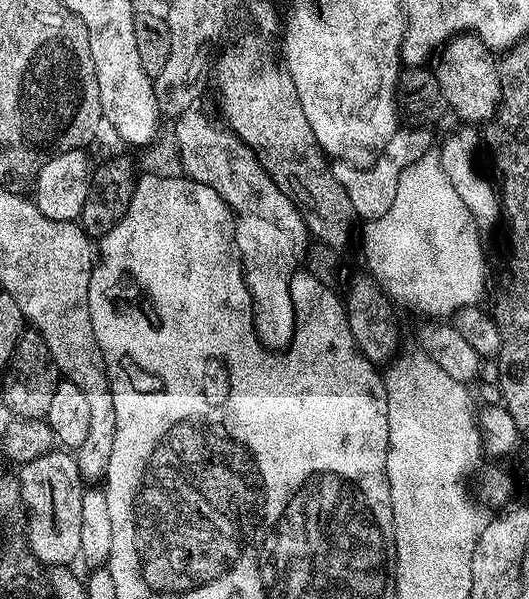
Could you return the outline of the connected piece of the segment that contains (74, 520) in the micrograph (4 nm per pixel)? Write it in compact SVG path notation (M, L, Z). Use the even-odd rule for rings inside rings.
M53 449L40 457L23 463L17 468L16 478L20 485L23 506L28 515L27 539L33 555L45 566L69 566L78 559L80 551L81 510L86 485L82 482L77 458L67 450Z

